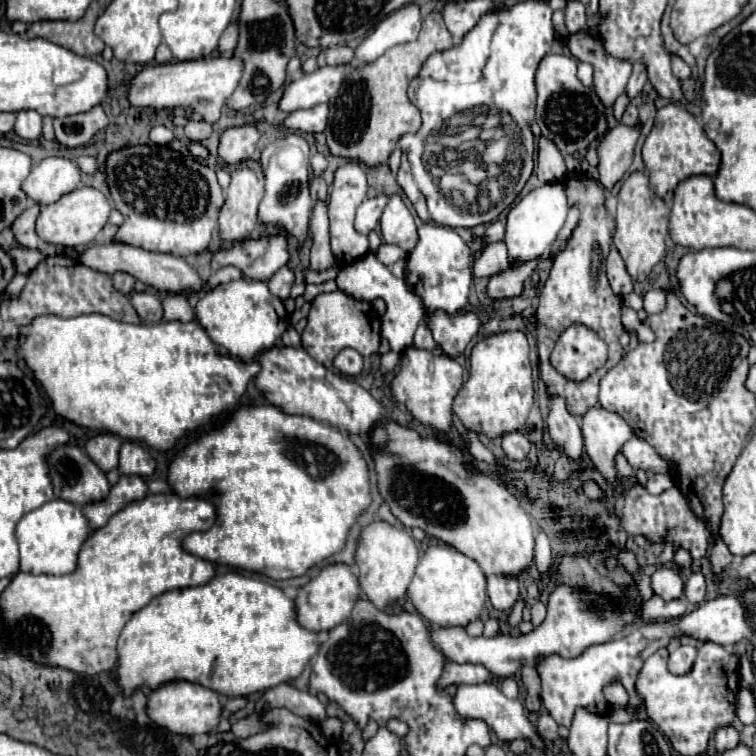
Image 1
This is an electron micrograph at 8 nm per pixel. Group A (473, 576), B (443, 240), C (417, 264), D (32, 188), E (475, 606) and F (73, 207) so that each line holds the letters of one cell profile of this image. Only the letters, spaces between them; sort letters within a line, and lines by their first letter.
A E
B C
D
F

